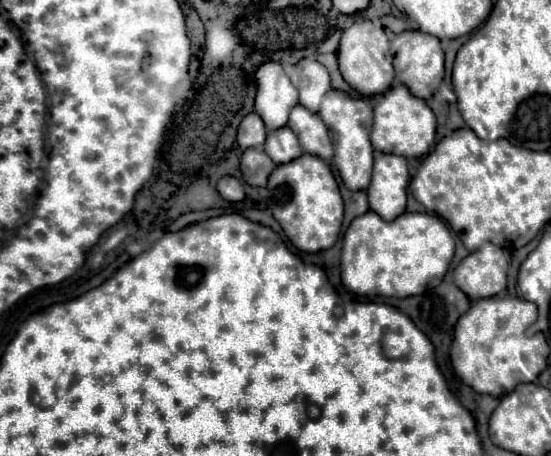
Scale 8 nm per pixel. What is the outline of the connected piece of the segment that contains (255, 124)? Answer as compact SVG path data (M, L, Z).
M249 114L243 118L239 130L237 130L237 142L239 146L245 150L245 148L259 148L263 146L265 142L265 136L267 136L267 130L265 130L265 124L261 120L259 114Z

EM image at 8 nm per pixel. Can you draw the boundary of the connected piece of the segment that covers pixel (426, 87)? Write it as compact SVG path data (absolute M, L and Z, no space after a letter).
M415 30L415 32L397 34L391 40L391 46L395 50L395 58L393 58L395 78L401 84L407 84L407 88L411 88L413 96L429 100L433 96L433 92L439 88L443 74L445 74L445 70L443 70L443 50L441 50L439 40L431 34L423 34L419 30Z

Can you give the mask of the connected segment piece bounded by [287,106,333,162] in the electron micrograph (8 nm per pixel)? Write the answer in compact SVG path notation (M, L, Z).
M295 106L289 116L287 124L295 136L299 138L299 144L303 152L311 152L313 156L319 156L321 160L331 160L333 158L333 144L327 134L327 128L323 120L319 120L317 114L309 112L303 106Z

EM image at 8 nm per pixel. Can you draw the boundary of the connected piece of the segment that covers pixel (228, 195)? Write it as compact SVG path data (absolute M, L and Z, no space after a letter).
M223 176L223 178L219 180L219 184L217 184L217 190L219 190L219 194L221 194L225 200L229 200L229 202L241 202L241 200L245 198L243 186L241 186L239 180L233 178L233 176Z

